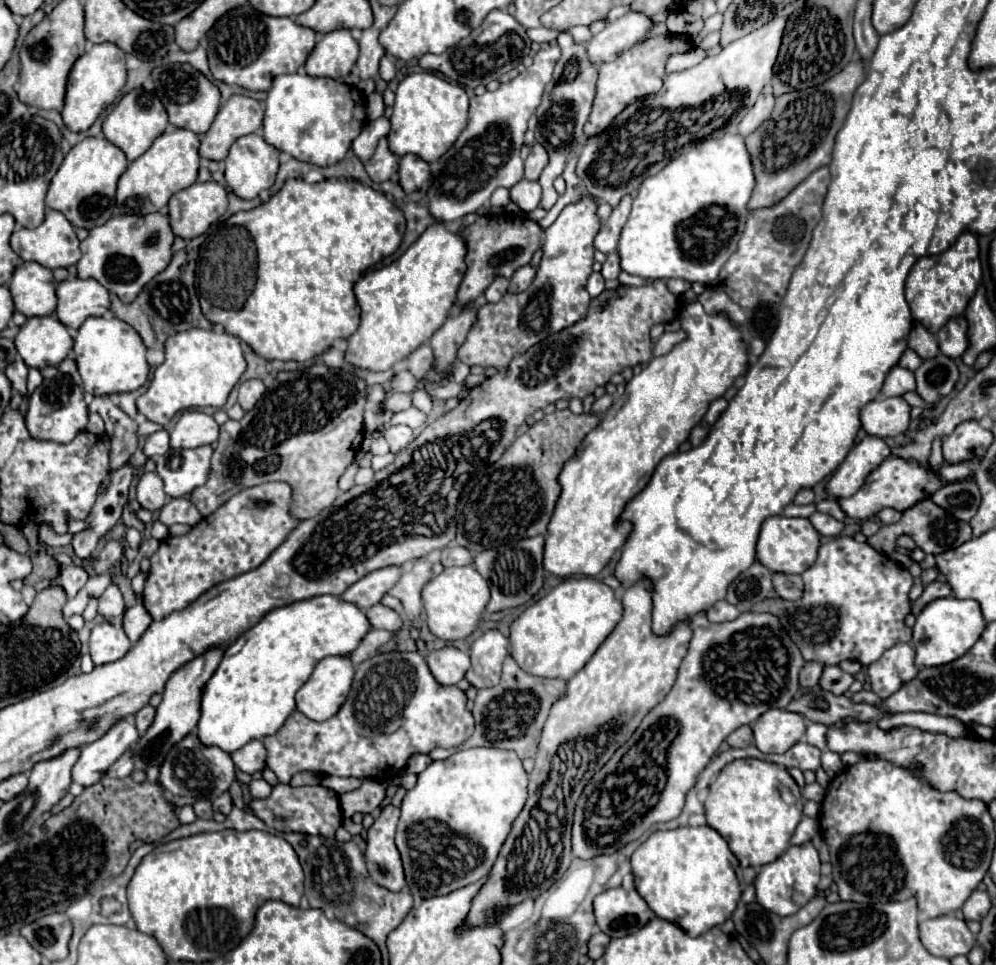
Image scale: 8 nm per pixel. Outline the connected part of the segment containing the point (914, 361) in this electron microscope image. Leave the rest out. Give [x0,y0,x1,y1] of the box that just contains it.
[899,348,921,370]

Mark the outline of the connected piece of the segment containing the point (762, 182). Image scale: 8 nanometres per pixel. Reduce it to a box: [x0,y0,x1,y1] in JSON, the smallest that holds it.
[745,60,865,212]

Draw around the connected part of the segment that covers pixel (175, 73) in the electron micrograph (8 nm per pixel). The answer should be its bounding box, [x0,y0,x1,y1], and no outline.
[151,64,221,134]

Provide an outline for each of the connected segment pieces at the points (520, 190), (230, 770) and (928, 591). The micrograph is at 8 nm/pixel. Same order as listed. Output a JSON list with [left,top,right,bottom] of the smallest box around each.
[[511,180,541,212],[161,734,235,800],[913,578,953,614]]

